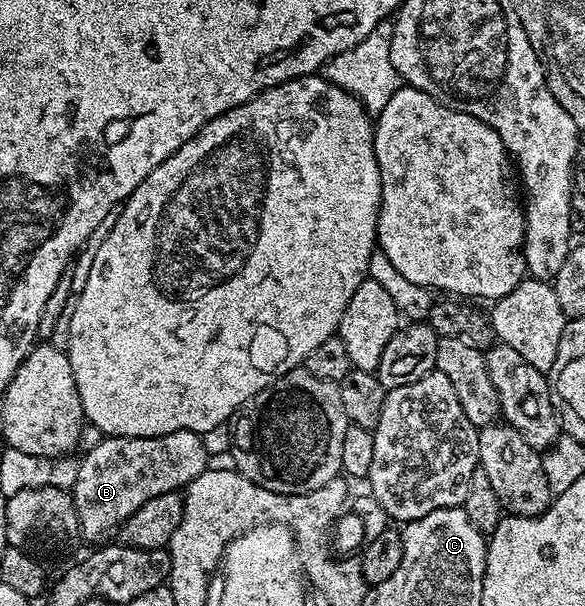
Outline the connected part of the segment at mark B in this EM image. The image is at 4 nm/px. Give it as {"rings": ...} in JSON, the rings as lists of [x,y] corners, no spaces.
{"rings":[[[180,430],[163,436],[151,436],[150,438],[110,438],[100,439],[77,463],[77,479],[71,488],[75,512],[78,514],[80,537],[85,537],[89,544],[97,544],[109,533],[116,531],[121,525],[143,508],[147,500],[151,500],[160,494],[171,494],[180,491],[189,485],[195,476],[205,471],[209,464],[210,451],[205,450],[206,439],[196,434],[194,430]]]}

